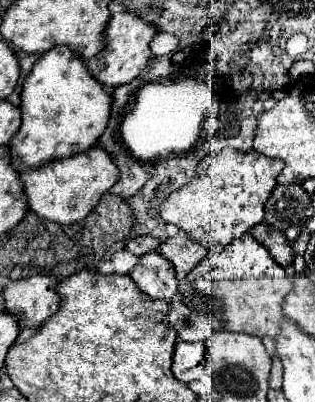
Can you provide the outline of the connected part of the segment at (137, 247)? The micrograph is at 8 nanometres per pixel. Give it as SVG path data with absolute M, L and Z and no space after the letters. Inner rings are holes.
M137 235L137 237L127 241L127 251L131 251L137 257L141 257L141 255L145 255L149 251L155 251L157 245L159 245L159 239L155 239L155 237L151 237L151 235Z

